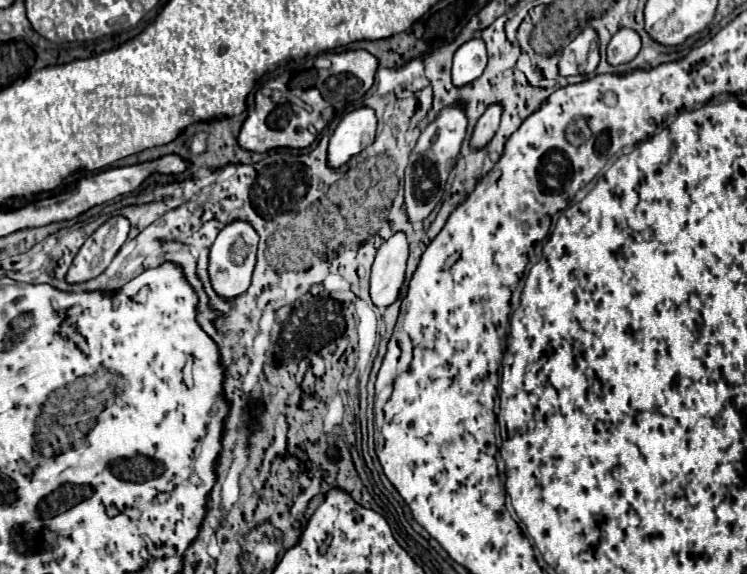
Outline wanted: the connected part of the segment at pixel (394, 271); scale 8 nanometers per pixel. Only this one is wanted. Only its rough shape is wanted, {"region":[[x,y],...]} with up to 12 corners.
{"region":[[390,237],[376,253],[370,299],[388,307],[404,283],[408,241]]}

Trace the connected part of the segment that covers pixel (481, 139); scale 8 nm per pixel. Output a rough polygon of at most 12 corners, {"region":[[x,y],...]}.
{"region":[[492,105],[478,119],[470,147],[482,149],[498,129],[502,107]]}

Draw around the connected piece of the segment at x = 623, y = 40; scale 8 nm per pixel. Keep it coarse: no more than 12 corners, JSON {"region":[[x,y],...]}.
{"region":[[620,29],[608,43],[610,65],[630,63],[640,51],[640,37]]}

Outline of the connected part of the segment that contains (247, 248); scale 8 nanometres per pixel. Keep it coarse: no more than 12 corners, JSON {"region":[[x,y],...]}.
{"region":[[236,221],[218,233],[208,259],[216,295],[250,287],[258,233]]}

